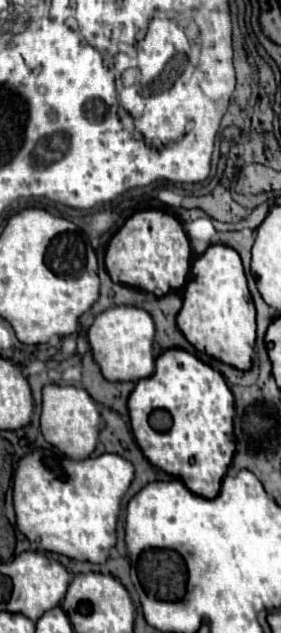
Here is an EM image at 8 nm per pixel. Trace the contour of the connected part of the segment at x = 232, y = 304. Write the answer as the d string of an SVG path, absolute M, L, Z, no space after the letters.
M213 244L203 252L203 256L195 258L191 278L183 290L183 306L177 314L177 326L199 352L239 370L251 368L255 346L255 306L247 288L241 258L233 248Z

